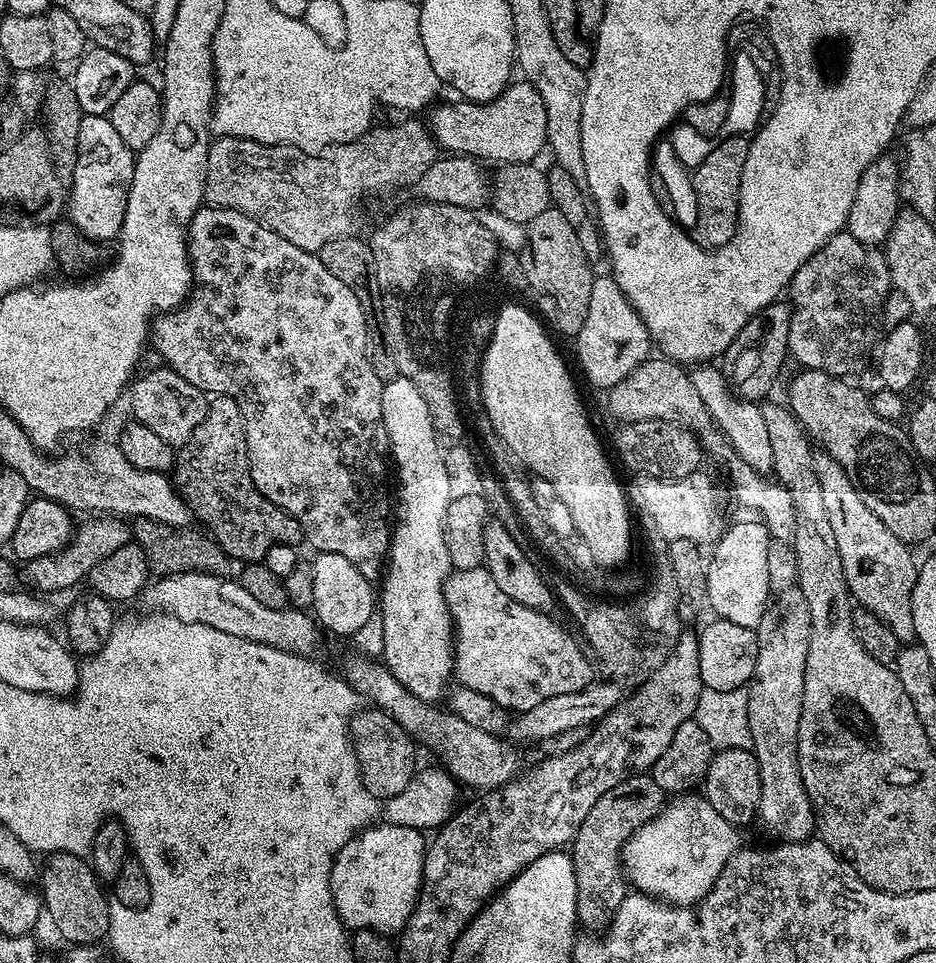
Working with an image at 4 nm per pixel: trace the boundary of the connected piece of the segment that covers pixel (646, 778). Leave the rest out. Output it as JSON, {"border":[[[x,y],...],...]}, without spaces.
{"border":[[[633,774],[614,790],[606,790],[594,802],[586,822],[578,830],[570,845],[570,855],[576,875],[576,918],[588,930],[604,930],[611,924],[618,906],[629,895],[630,885],[622,871],[622,849],[632,833],[660,813],[666,803],[666,794],[651,774]]]}

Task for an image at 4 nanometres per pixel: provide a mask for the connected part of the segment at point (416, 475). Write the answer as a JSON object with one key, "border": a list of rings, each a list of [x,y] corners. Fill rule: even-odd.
{"border":[[[397,375],[395,380],[385,383],[382,390],[382,422],[386,426],[386,434],[388,435],[388,443],[390,445],[390,456],[394,461],[394,476],[400,479],[400,525],[395,525],[394,531],[390,536],[390,559],[387,561],[387,571],[383,573],[382,581],[384,585],[378,588],[378,611],[382,616],[383,625],[385,626],[384,634],[384,651],[382,653],[382,663],[385,668],[389,668],[394,674],[394,678],[398,678],[402,682],[402,686],[406,686],[416,695],[419,700],[436,702],[441,699],[442,692],[439,692],[440,680],[444,680],[450,676],[450,669],[454,664],[454,625],[452,623],[452,615],[446,606],[446,598],[444,597],[444,582],[448,579],[453,571],[450,562],[450,550],[446,550],[446,538],[444,537],[444,518],[446,510],[450,506],[452,496],[450,492],[450,478],[448,477],[446,466],[444,465],[444,453],[442,445],[440,446],[436,427],[430,422],[430,410],[426,410],[426,401],[422,399],[422,394],[418,390],[418,386],[414,386],[414,382],[407,380],[405,376]]]}

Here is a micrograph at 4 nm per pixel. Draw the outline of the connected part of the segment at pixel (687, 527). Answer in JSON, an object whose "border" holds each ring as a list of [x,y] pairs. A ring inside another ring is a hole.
{"border":[[[701,470],[687,475],[686,478],[671,481],[635,475],[626,488],[629,505],[635,511],[643,508],[653,521],[650,522],[651,527],[668,534],[671,540],[686,538],[687,541],[694,541],[701,546],[707,545],[706,542],[714,544],[720,539],[724,526],[718,518],[716,488],[706,472]]]}

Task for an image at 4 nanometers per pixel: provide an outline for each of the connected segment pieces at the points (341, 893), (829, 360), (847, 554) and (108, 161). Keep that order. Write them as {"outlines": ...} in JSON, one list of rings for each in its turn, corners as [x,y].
{"outlines":[[[[380,822],[375,826],[369,826],[357,832],[352,839],[346,841],[342,846],[342,850],[336,853],[336,858],[332,862],[332,873],[330,874],[330,890],[334,898],[336,912],[340,915],[340,920],[344,923],[345,929],[355,930],[358,928],[369,928],[375,932],[383,932],[385,934],[399,934],[400,931],[403,930],[404,923],[408,921],[412,913],[412,905],[416,903],[416,897],[420,894],[420,883],[424,880],[424,853],[426,851],[426,840],[425,837],[422,838],[420,836],[423,836],[421,829],[407,828],[406,826]]],[[[848,231],[835,232],[835,234],[826,241],[822,247],[808,259],[794,274],[790,285],[790,303],[792,305],[792,313],[790,314],[790,338],[788,339],[788,351],[791,359],[800,363],[801,369],[813,368],[814,370],[822,370],[831,376],[839,376],[841,378],[851,377],[851,372],[860,372],[868,364],[868,359],[873,359],[874,353],[878,348],[878,341],[881,339],[880,324],[882,325],[882,317],[884,315],[884,303],[888,301],[888,297],[893,295],[892,279],[890,278],[890,266],[886,262],[883,251],[879,247],[871,244],[863,244],[858,242],[858,238],[854,238]]],[[[827,454],[817,455],[814,470],[818,474],[818,486],[822,486],[826,514],[834,530],[834,542],[838,542],[838,554],[842,554],[842,570],[846,570],[846,582],[853,601],[886,622],[901,642],[915,641],[912,599],[918,560],[912,557],[913,549],[890,534],[886,522],[862,502],[862,494],[858,494],[838,461],[831,460]]],[[[84,115],[82,126],[78,126],[76,164],[70,173],[72,184],[70,180],[66,192],[67,219],[82,235],[97,242],[115,241],[119,237],[135,165],[133,149],[122,142],[107,116]]]]}

